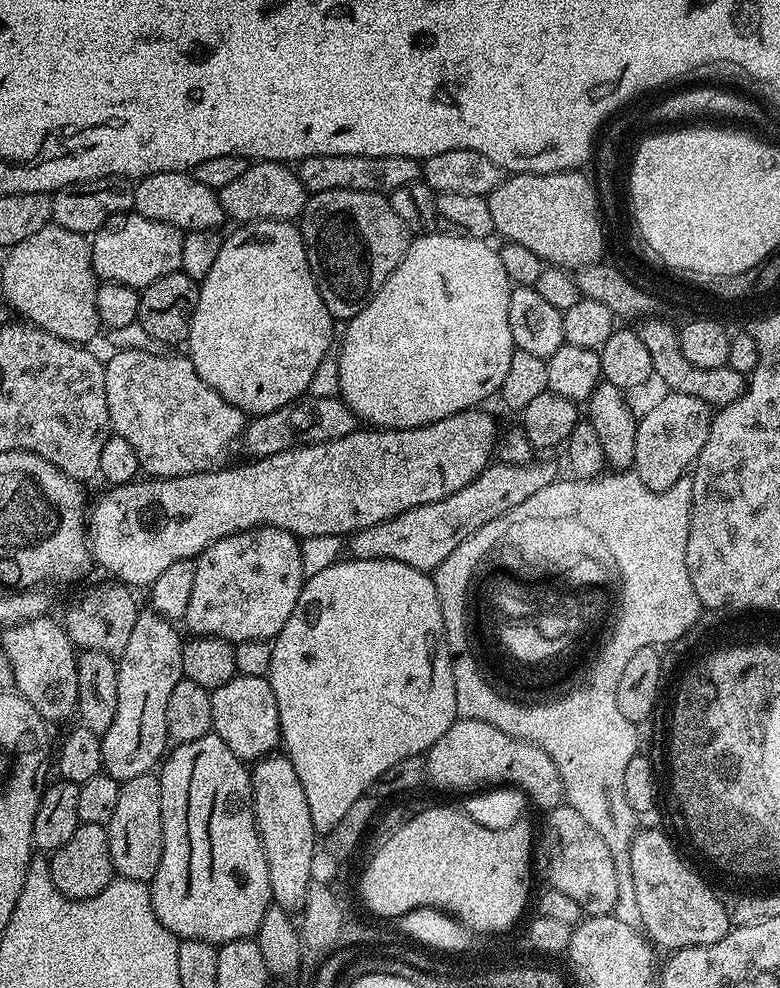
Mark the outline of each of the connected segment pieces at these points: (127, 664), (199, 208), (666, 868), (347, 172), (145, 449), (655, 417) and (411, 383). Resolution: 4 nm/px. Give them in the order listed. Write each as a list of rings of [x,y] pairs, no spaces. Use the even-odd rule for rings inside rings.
[[[141,611],[130,639],[127,640],[126,650],[118,658],[118,714],[114,714],[114,723],[110,730],[106,730],[106,734],[100,737],[103,771],[115,780],[123,782],[149,775],[169,751],[166,705],[170,703],[174,686],[178,686],[184,674],[184,640],[179,631],[181,629],[175,623],[151,611]]]
[[[156,172],[145,176],[133,187],[132,193],[132,208],[139,215],[173,224],[184,232],[219,229],[220,223],[226,220],[219,195],[213,189],[202,186],[195,175],[188,172]]]
[[[652,828],[637,831],[630,846],[634,894],[638,894],[638,914],[647,939],[667,950],[718,942],[730,930],[725,901],[712,893],[713,885],[678,853],[672,840],[660,832]]]
[[[311,156],[295,165],[298,178],[309,194],[326,190],[358,190],[390,194],[407,184],[421,179],[421,161],[409,156]]]
[[[136,349],[113,351],[111,355],[112,357],[107,357],[104,365],[104,377],[106,378],[106,406],[110,410],[112,430],[115,435],[126,438],[126,442],[130,442],[130,446],[134,446],[134,454],[138,454],[138,462],[141,469],[149,477],[163,478],[165,476],[185,476],[186,474],[194,474],[195,472],[210,472],[221,467],[227,461],[224,459],[227,458],[228,451],[232,448],[232,443],[235,440],[237,443],[243,437],[246,414],[242,410],[238,410],[238,406],[230,406],[230,402],[226,402],[226,398],[222,398],[222,394],[210,390],[210,386],[206,386],[206,382],[202,382],[202,378],[198,378],[198,370],[194,370],[194,366],[187,355],[160,355]]]
[[[677,392],[664,394],[664,397],[645,416],[639,417],[636,425],[636,437],[634,438],[636,476],[642,478],[642,482],[655,492],[670,490],[670,486],[674,486],[674,482],[685,479],[690,465],[699,458],[702,448],[706,444],[713,415],[713,409],[702,398],[694,398],[691,394],[678,394]]]
[[[420,234],[409,243],[406,254],[394,266],[390,278],[378,286],[374,298],[366,302],[359,314],[353,320],[347,321],[344,341],[338,344],[338,378],[340,379],[339,397],[350,406],[350,410],[365,425],[375,426],[377,429],[386,428],[417,428],[426,426],[430,422],[438,422],[442,418],[450,418],[450,414],[466,412],[469,408],[483,405],[483,400],[495,397],[500,391],[506,374],[510,371],[510,358],[514,351],[508,311],[510,310],[510,294],[513,285],[508,282],[506,269],[502,266],[502,258],[495,247],[491,248],[488,240],[475,240],[469,236],[454,236],[451,234]]]

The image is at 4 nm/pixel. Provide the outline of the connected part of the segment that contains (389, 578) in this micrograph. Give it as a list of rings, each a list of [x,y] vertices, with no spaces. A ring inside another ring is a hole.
[[[344,558],[326,566],[326,570],[318,570],[318,574],[305,579],[302,594],[298,594],[298,602],[294,606],[294,614],[286,618],[286,626],[282,626],[282,630],[271,641],[271,646],[272,657],[266,679],[278,702],[282,748],[288,761],[294,766],[294,774],[298,774],[298,782],[302,782],[302,790],[306,790],[306,806],[310,806],[310,818],[317,833],[326,834],[334,830],[334,826],[342,822],[342,814],[346,814],[346,810],[350,810],[350,806],[354,806],[358,798],[369,795],[376,781],[386,774],[386,770],[390,770],[390,766],[394,766],[394,762],[427,753],[458,718],[454,702],[452,653],[448,650],[448,639],[444,633],[438,590],[434,590],[434,582],[429,573],[419,572],[409,564],[393,560]]]

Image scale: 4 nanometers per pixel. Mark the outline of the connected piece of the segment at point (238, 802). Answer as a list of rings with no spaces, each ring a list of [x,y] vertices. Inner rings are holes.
[[[209,734],[194,742],[176,744],[167,753],[158,775],[160,777],[160,797],[162,798],[164,849],[162,850],[162,862],[150,882],[154,914],[160,919],[162,926],[169,928],[177,938],[185,940],[205,940],[219,946],[231,940],[246,940],[255,937],[258,926],[262,926],[262,914],[266,914],[266,910],[272,904],[272,891],[270,890],[270,874],[266,870],[266,858],[260,841],[260,831],[256,828],[256,815],[252,812],[252,777],[245,761],[238,759],[230,750],[230,746],[226,746],[226,742],[222,742],[222,738]]]

